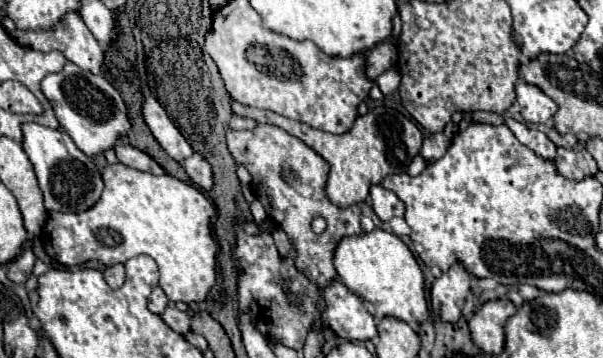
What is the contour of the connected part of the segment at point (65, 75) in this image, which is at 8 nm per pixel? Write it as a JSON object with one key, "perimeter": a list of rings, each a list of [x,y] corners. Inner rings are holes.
{"perimeter":[[[67,62],[67,66],[59,74],[49,74],[41,82],[41,90],[53,104],[63,130],[87,156],[99,156],[107,150],[113,150],[115,142],[131,130],[129,114],[125,102],[121,100],[121,94],[103,76],[95,76]]]}

